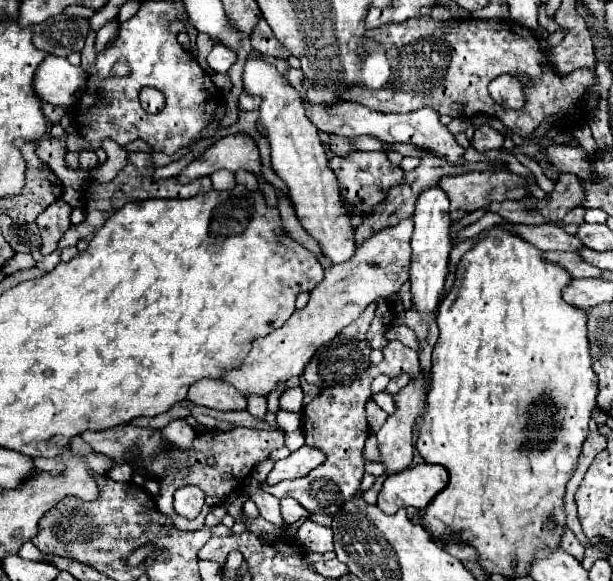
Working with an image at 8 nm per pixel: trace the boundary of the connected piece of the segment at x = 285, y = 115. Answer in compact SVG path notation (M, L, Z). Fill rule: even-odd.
M248 57L244 63L244 89L250 95L260 95L262 107L260 107L260 123L266 127L266 137L270 141L272 147L272 167L276 171L276 175L288 185L290 189L290 197L294 201L294 209L296 215L302 223L302 227L322 245L322 253L326 257L332 259L332 263L344 263L350 259L350 255L354 255L354 231L350 227L350 215L346 215L344 205L340 201L340 193L338 193L338 185L336 185L336 177L332 173L332 169L328 167L328 157L326 157L326 149L322 147L320 139L318 139L318 129L310 123L310 119L304 113L302 107L302 97L296 89L292 89L284 77L280 77L278 71L274 71L274 65L262 61L262 59L254 59Z

